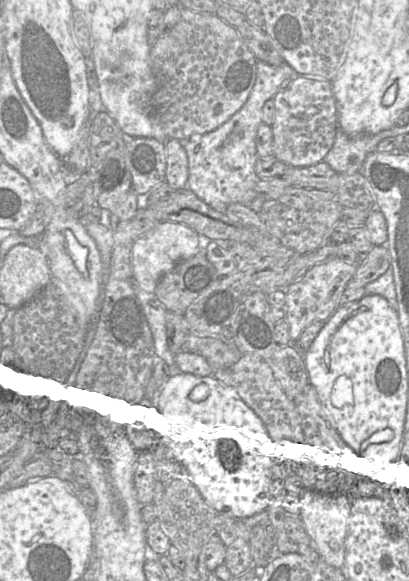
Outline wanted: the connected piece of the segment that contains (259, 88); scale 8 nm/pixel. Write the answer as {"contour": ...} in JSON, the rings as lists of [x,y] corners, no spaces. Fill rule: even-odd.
{"contour":[[[257,60],[256,81],[242,108],[217,129],[179,140],[183,143],[188,157],[187,187],[213,209],[225,213],[232,203],[249,204],[256,198],[255,185],[259,180],[255,172],[259,159],[256,135],[262,123],[263,106],[298,76],[300,75],[286,62],[280,66],[273,66]]]}

